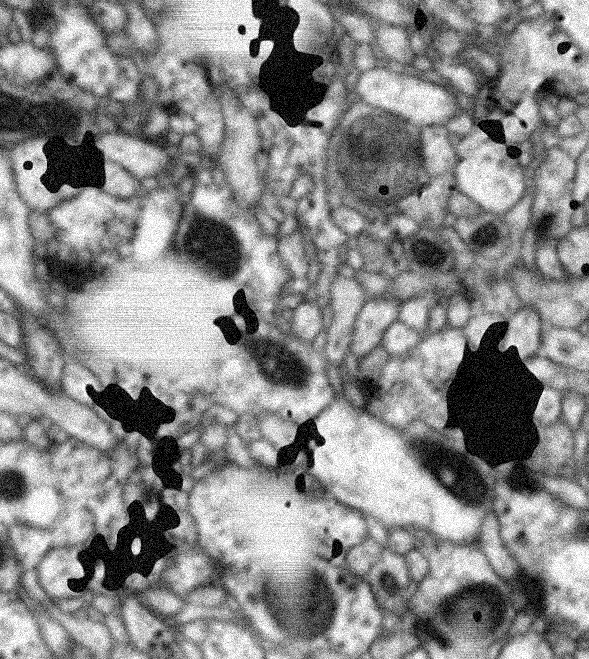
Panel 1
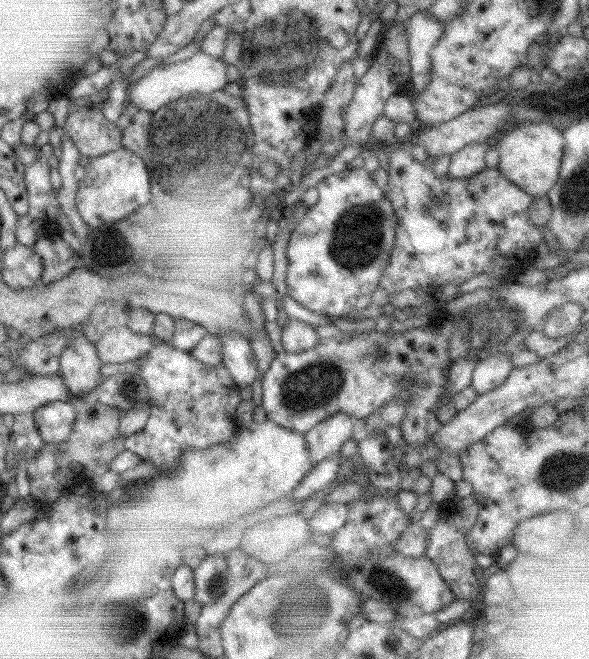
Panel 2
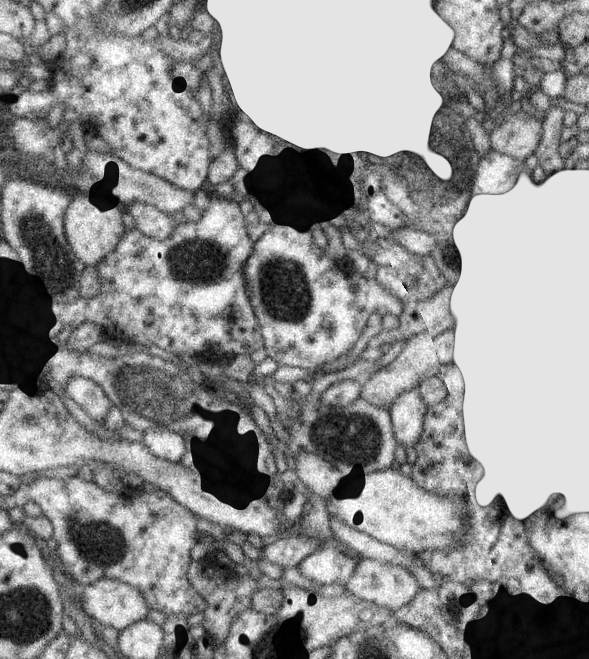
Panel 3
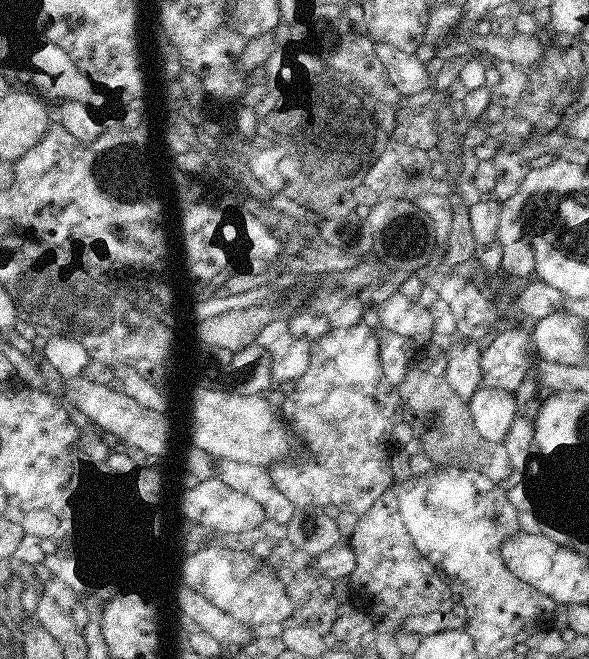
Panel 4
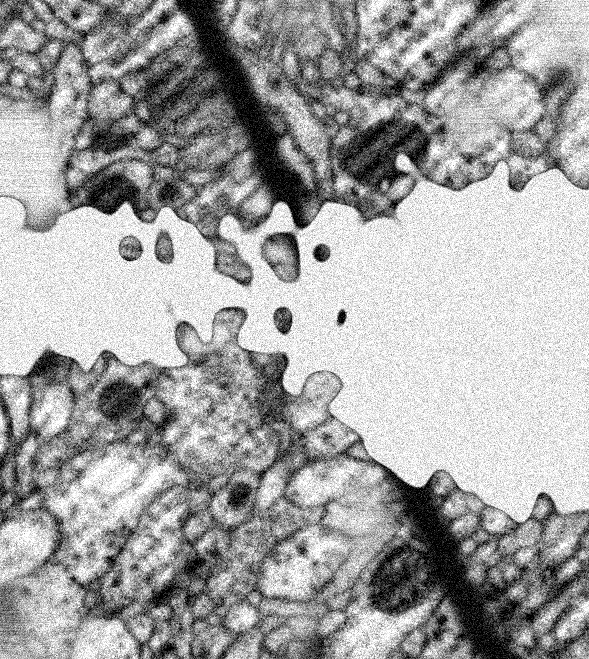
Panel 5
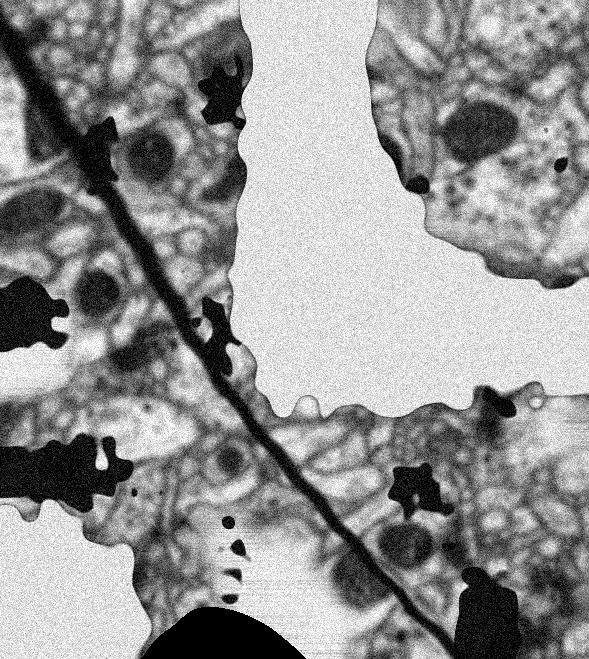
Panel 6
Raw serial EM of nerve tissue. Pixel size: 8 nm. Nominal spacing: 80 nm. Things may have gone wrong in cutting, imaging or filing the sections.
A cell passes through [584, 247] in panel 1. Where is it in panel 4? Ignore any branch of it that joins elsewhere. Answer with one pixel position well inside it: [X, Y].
[517, 259]

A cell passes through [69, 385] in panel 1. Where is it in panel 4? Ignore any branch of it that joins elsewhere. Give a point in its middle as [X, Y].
[69, 356]

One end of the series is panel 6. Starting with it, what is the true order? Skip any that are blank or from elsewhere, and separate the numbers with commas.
6, 5, 4, 3, 2, 1

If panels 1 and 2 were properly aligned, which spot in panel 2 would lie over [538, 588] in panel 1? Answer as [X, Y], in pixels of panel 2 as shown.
[63, 600]

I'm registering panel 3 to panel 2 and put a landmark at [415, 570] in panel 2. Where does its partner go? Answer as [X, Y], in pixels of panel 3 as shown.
[255, 628]

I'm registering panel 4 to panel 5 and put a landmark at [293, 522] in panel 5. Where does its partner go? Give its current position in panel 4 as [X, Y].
[248, 547]

